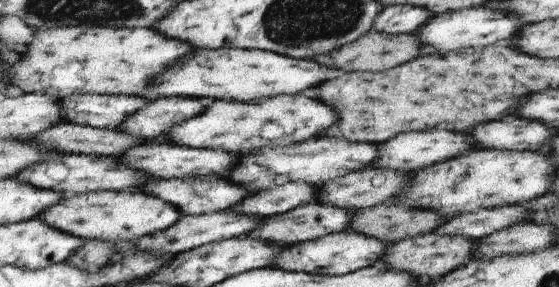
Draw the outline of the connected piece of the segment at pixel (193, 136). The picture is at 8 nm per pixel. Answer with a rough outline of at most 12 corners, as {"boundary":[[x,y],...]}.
{"boundary":[[299,94],[212,100],[164,133],[245,153],[319,136],[337,112]]}

